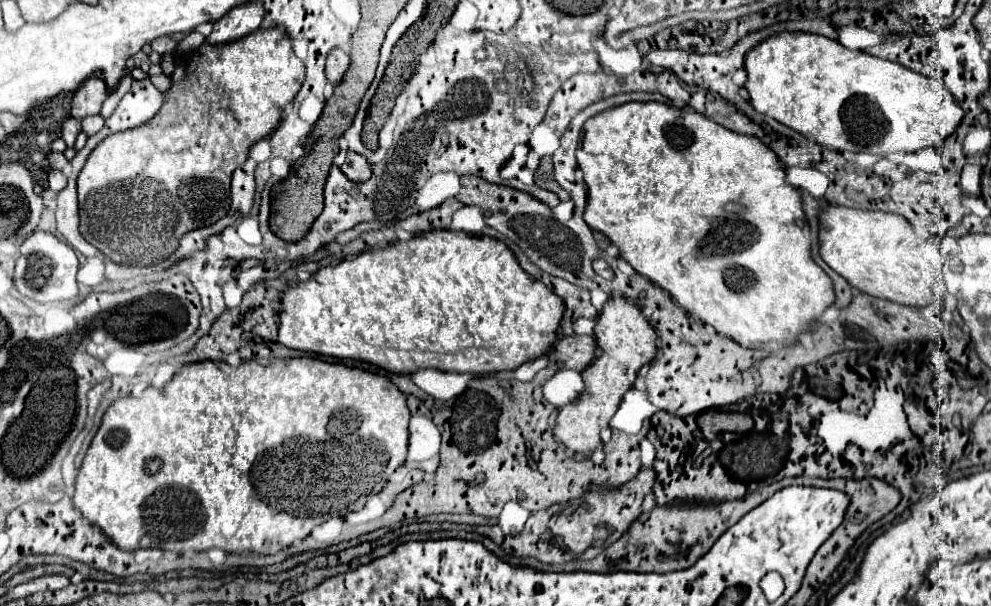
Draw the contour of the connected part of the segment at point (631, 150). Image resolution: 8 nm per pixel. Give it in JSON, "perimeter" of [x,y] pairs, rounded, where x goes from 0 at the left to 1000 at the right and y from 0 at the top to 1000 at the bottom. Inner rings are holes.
{"perimeter":[[[634,168],[630,175],[609,182],[589,205],[589,228],[587,238],[583,238],[581,264],[583,264],[583,277],[589,284],[589,300],[593,310],[589,366],[597,380],[607,383],[618,403],[622,403],[626,413],[626,426],[630,426],[644,452],[652,455],[662,472],[670,475],[686,502],[686,508],[690,508],[696,521],[708,528],[710,535],[720,538],[720,545],[727,554],[737,558],[751,574],[767,574],[777,564],[803,568],[805,554],[811,545],[815,545],[817,535],[821,535],[831,518],[831,512],[844,498],[842,469],[838,455],[819,429],[817,419],[819,393],[817,393],[817,373],[809,347],[809,317],[803,314],[799,304],[795,304],[793,284],[787,274],[785,257],[765,228],[739,218],[698,182],[684,182],[680,175],[664,172],[664,168]],[[737,333],[747,337],[751,347],[747,353],[737,356],[731,343]]]}

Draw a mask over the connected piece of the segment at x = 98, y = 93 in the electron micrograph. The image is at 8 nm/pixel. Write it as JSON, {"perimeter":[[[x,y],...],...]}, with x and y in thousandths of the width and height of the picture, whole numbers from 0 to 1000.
{"perimeter":[[[97,125],[89,129],[75,155],[73,162],[73,182],[71,191],[77,198],[83,198],[87,191],[95,191],[101,185],[101,175],[105,168],[105,162],[109,158],[107,152],[109,145],[105,142],[105,135]]]}

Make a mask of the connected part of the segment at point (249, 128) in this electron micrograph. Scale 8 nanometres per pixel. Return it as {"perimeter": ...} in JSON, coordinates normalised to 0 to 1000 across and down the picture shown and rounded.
{"perimeter":[[[262,46],[236,73],[226,73],[226,76],[204,73],[198,83],[198,89],[194,89],[186,106],[180,109],[180,116],[176,116],[174,142],[165,155],[165,175],[161,178],[157,195],[153,195],[153,201],[149,201],[137,215],[127,215],[127,218],[109,224],[89,257],[89,267],[79,290],[79,337],[81,337],[81,383],[83,383],[83,389],[93,406],[97,406],[105,422],[109,422],[113,432],[123,436],[123,439],[153,439],[153,436],[168,429],[174,416],[178,416],[180,399],[188,383],[212,373],[230,353],[230,347],[232,347],[232,317],[230,314],[232,314],[234,284],[248,267],[252,241],[256,234],[260,234],[276,218],[276,211],[285,198],[285,182],[297,165],[305,135],[307,135],[307,106],[297,89],[293,63],[279,46],[268,46],[268,50]]]}

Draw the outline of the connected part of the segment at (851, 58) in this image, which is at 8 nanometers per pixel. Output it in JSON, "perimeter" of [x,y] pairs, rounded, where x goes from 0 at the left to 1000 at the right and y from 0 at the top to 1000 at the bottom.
{"perimeter":[[[789,53],[767,69],[753,89],[753,149],[757,172],[771,191],[811,221],[844,251],[876,251],[894,257],[900,251],[926,251],[942,241],[951,244],[955,228],[965,218],[973,195],[973,182],[961,162],[947,129],[930,125],[904,102],[888,99],[868,83],[852,79],[846,66],[838,66],[811,53]]]}

